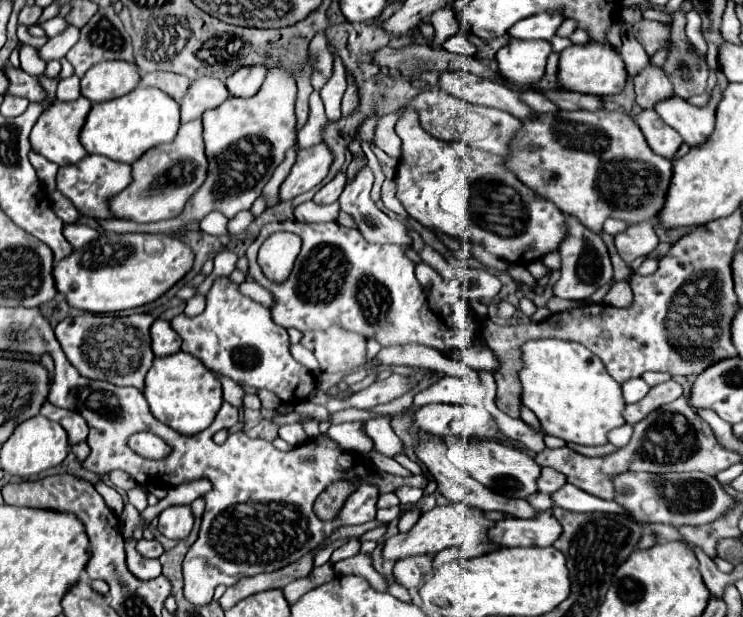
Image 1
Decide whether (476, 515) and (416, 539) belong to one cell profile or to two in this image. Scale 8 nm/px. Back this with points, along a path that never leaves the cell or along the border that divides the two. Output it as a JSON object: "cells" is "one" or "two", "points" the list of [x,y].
{"cells":"one","points":[[462,524],[435,517],[425,532]]}

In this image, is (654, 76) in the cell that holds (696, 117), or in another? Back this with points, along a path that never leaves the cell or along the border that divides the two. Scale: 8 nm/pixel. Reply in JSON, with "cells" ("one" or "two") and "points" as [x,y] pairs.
{"cells":"two","points":[[652,109],[652,105],[655,105],[656,101],[664,100],[664,97],[671,97],[674,95]]}

